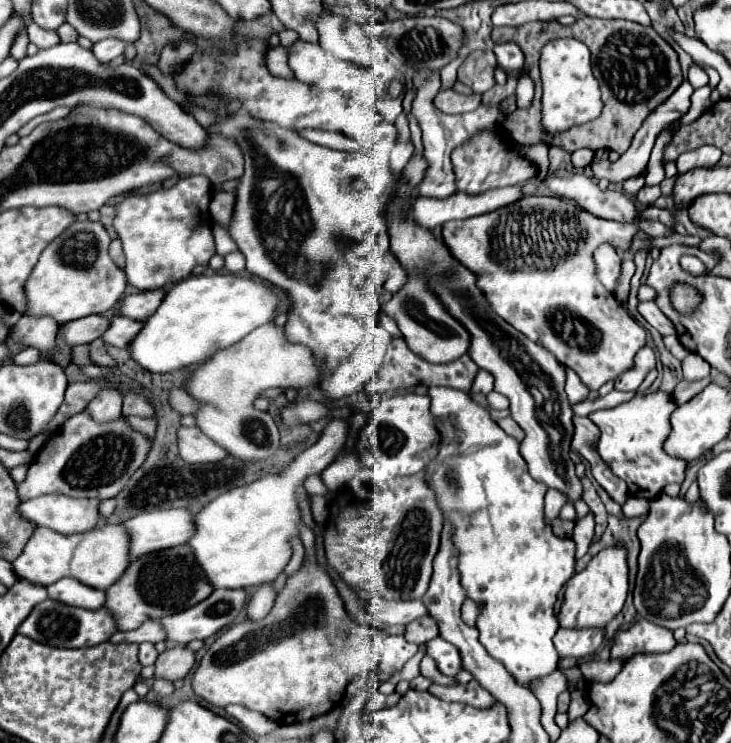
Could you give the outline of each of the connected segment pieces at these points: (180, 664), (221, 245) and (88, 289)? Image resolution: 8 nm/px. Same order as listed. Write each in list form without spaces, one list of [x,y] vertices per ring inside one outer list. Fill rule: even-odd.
[[[186,647],[166,649],[156,659],[154,679],[166,679],[166,681],[184,679],[186,673],[192,669],[192,665],[194,665],[194,653],[190,649]]]
[[[214,225],[212,233],[214,233],[214,239],[216,239],[216,253],[218,255],[226,257],[228,253],[238,251],[238,245],[234,243],[234,239],[230,237],[230,233],[226,229],[220,229],[220,225]]]
[[[76,221],[62,231],[40,255],[32,269],[24,293],[28,317],[52,317],[58,325],[88,317],[102,315],[112,309],[126,287],[126,275],[108,255],[110,237],[100,223]]]

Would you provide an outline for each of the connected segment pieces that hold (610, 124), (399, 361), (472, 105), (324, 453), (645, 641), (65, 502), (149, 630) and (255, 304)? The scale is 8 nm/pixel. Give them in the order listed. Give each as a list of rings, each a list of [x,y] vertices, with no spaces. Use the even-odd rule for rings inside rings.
[[[582,17],[572,27],[562,27],[556,21],[536,21],[522,25],[520,29],[504,29],[494,27],[492,39],[498,41],[516,41],[520,49],[526,55],[526,69],[530,77],[536,83],[536,95],[532,99],[532,105],[528,109],[516,109],[504,119],[504,129],[512,135],[516,143],[522,145],[534,145],[536,141],[542,141],[540,133],[540,97],[542,97],[542,83],[540,83],[540,51],[542,47],[558,37],[574,37],[588,45],[592,53],[592,71],[594,77],[600,83],[602,91],[602,103],[604,109],[600,117],[594,121],[576,125],[556,137],[552,137],[552,145],[564,147],[568,151],[576,151],[580,147],[590,149],[614,149],[618,153],[626,153],[630,147],[630,141],[634,133],[640,129],[644,119],[662,105],[680,85],[682,71],[678,63],[676,51],[670,47],[668,41],[664,41],[652,27],[644,27],[632,21],[624,19],[594,19],[594,17]]]
[[[392,339],[388,345],[388,351],[386,351],[386,357],[384,357],[384,365],[366,385],[366,393],[368,395],[382,395],[382,393],[406,391],[416,385],[426,385],[426,387],[444,385],[444,387],[454,387],[454,389],[462,389],[468,393],[476,371],[478,371],[478,365],[470,359],[470,355],[464,355],[464,357],[450,361],[450,363],[430,363],[430,361],[424,361],[422,357],[418,357],[416,353],[412,353],[404,345],[404,339]]]
[[[448,89],[448,91],[440,91],[436,95],[434,105],[442,113],[468,113],[468,111],[474,111],[480,105],[480,95],[478,93],[460,95],[454,89]]]
[[[332,419],[324,427],[320,439],[312,447],[304,449],[304,453],[300,453],[280,475],[266,475],[250,485],[230,489],[220,497],[216,497],[214,501],[210,501],[204,509],[200,509],[194,515],[194,535],[190,537],[188,547],[194,549],[194,559],[214,589],[244,589],[266,581],[274,581],[278,577],[278,573],[286,567],[292,555],[292,547],[288,541],[290,537],[298,535],[298,521],[300,521],[298,499],[304,493],[302,487],[304,479],[312,473],[322,473],[344,451],[348,437],[350,437],[348,419]]]
[[[640,619],[634,627],[616,635],[616,643],[610,651],[610,659],[628,661],[630,657],[646,649],[648,653],[662,653],[662,651],[672,649],[674,645],[676,645],[676,639],[672,631],[660,625],[652,625],[646,619]]]
[[[64,495],[36,497],[20,503],[20,515],[36,527],[48,527],[56,533],[84,533],[98,521],[98,501],[80,501]]]
[[[144,621],[138,629],[132,629],[132,631],[116,631],[110,641],[112,643],[158,643],[158,641],[164,641],[164,629],[160,629],[160,623],[158,621]]]
[[[220,273],[192,275],[176,283],[174,289],[168,291],[166,301],[162,301],[156,313],[142,323],[142,329],[128,343],[128,353],[142,369],[150,373],[172,373],[190,365],[198,365],[208,361],[216,351],[234,345],[236,341],[252,333],[256,327],[268,323],[276,311],[276,305],[278,305],[276,295],[272,295],[260,281],[236,277],[236,275],[220,275]]]

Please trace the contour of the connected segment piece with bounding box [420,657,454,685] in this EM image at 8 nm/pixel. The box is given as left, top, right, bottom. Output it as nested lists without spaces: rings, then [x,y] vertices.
[[[424,657],[422,663],[420,663],[420,673],[428,679],[432,679],[434,683],[442,683],[442,685],[448,685],[448,683],[454,683],[452,677],[444,677],[438,669],[436,669],[436,663],[430,659],[430,657]]]

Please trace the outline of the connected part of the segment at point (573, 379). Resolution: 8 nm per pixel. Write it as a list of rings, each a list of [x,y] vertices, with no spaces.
[[[566,369],[566,395],[568,395],[568,401],[570,405],[576,405],[580,401],[584,401],[590,393],[590,389],[576,377],[576,373],[572,373],[570,369]]]

